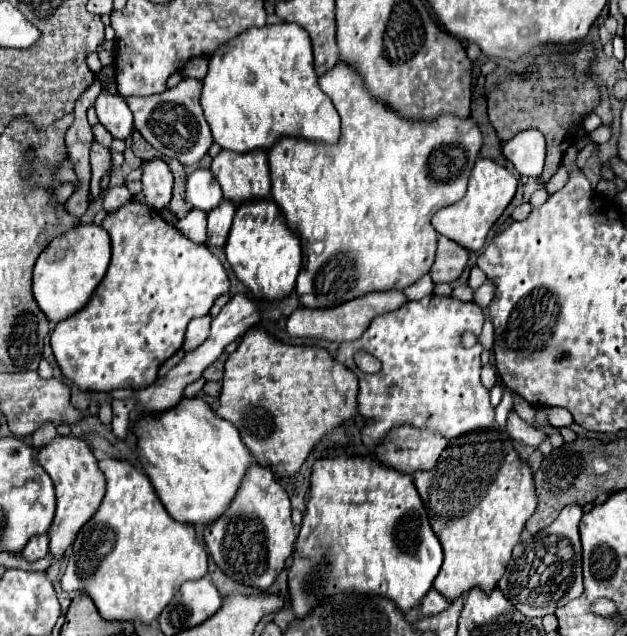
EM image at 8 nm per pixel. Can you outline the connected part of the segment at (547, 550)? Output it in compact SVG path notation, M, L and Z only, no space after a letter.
M568 505L552 525L514 547L498 589L522 615L544 617L582 595L582 545L578 533L582 515L582 507Z

